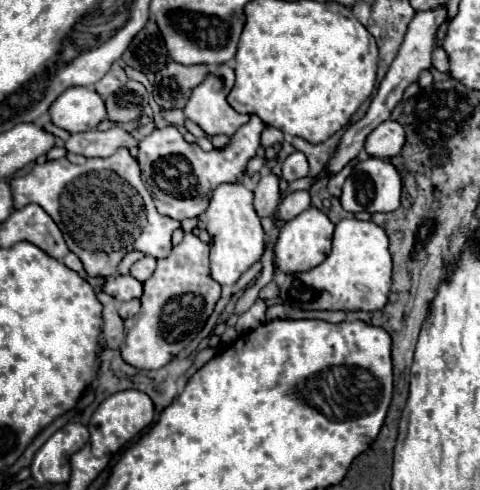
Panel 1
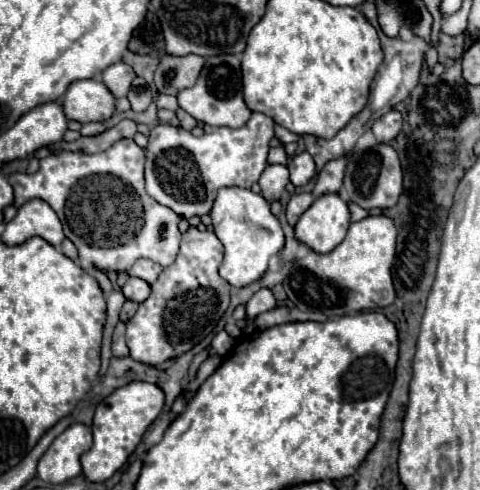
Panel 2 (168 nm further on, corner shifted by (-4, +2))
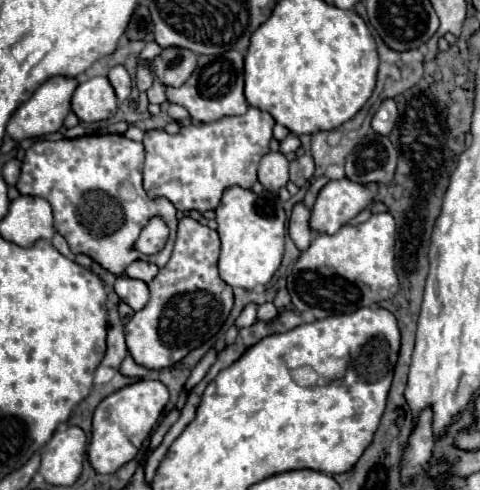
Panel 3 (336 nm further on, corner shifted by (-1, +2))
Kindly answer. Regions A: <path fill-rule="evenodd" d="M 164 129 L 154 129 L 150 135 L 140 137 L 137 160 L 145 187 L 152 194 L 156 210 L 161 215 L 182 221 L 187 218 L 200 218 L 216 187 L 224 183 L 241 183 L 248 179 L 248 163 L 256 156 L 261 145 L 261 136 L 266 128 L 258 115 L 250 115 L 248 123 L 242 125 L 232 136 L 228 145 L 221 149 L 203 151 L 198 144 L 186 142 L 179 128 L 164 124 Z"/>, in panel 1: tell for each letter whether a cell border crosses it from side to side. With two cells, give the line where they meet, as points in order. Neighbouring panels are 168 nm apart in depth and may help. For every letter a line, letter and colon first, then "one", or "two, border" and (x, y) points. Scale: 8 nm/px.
A: one

